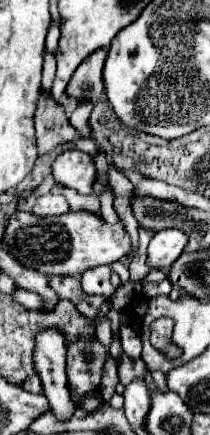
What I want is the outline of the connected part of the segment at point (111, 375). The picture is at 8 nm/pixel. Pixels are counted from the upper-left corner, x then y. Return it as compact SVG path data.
M110 351L108 353L107 361L103 368L103 377L101 382L101 393L104 401L110 401L115 394L115 387L119 383L117 366L113 359L111 359Z

